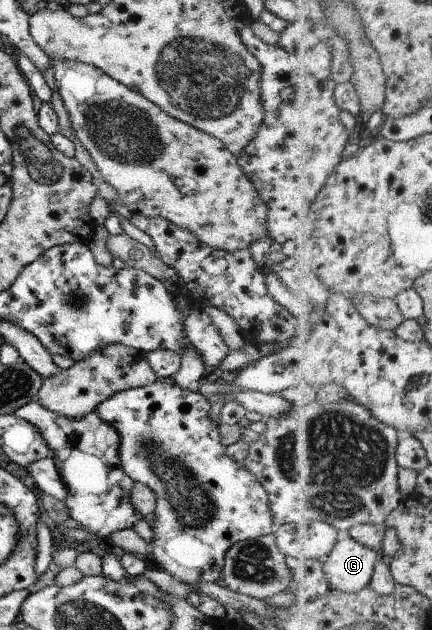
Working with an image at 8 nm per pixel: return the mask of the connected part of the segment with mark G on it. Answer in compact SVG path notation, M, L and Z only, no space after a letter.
M347 534L341 536L335 549L325 558L323 568L331 588L360 593L372 583L380 560L377 551Z

